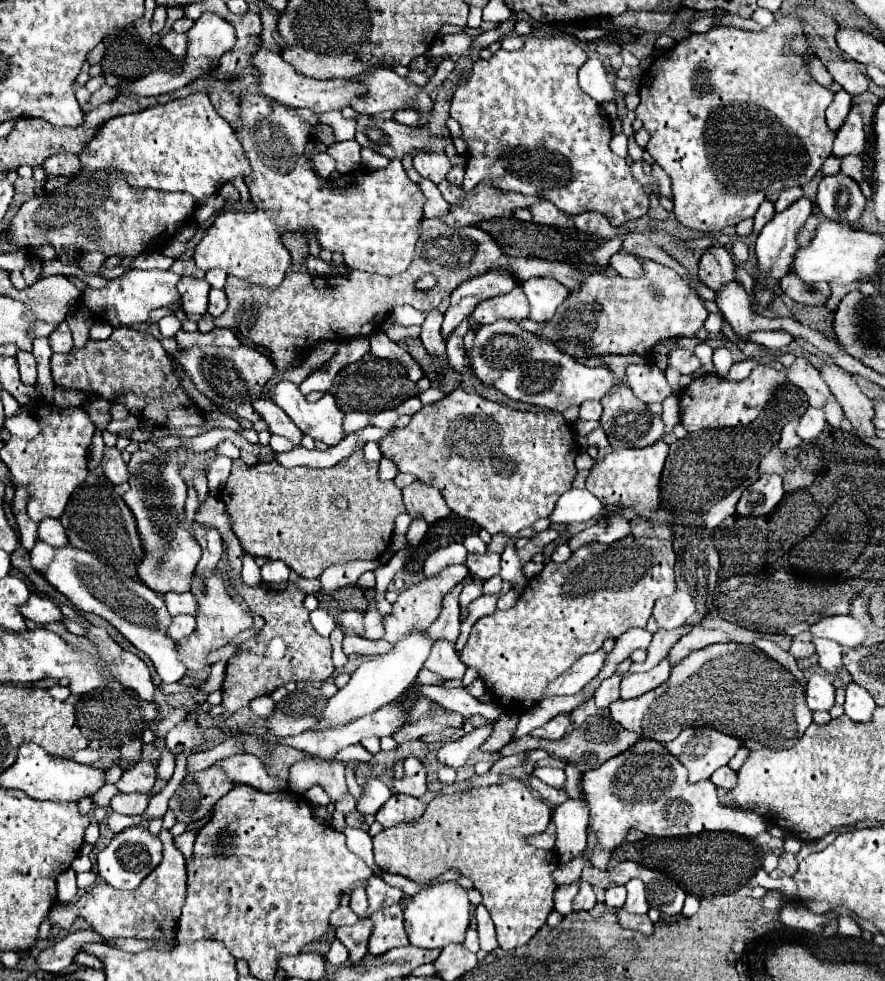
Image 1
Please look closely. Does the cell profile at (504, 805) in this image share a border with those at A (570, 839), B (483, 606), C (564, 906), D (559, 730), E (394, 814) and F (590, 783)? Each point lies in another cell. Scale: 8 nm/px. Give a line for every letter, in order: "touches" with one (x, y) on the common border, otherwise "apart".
A: touches (557, 856)
B: apart
C: touches (553, 896)
D: apart
E: touches (409, 822)
F: apart

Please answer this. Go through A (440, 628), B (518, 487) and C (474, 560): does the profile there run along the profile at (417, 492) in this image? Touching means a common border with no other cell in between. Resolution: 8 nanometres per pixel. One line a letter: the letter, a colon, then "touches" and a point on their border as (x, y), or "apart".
A: apart
B: touches (439, 491)
C: apart

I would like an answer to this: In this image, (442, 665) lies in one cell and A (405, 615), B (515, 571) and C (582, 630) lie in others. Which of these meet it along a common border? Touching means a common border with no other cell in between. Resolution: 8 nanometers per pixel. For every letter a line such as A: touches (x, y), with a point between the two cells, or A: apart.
A: apart
B: apart
C: touches (462, 662)

